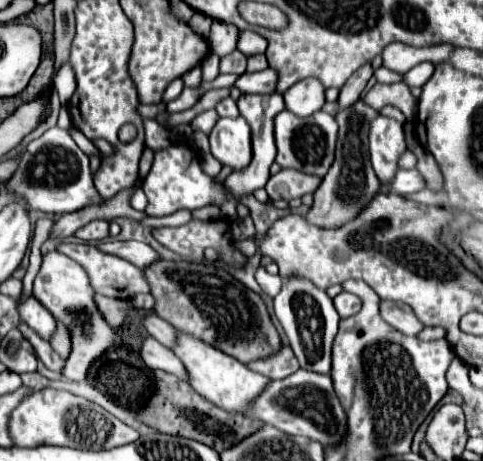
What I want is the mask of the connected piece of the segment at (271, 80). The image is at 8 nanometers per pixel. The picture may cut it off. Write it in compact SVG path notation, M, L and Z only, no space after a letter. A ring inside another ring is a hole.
M267 68L263 72L245 72L237 78L235 86L241 90L241 94L269 94L275 90L277 84L277 72L273 68Z

